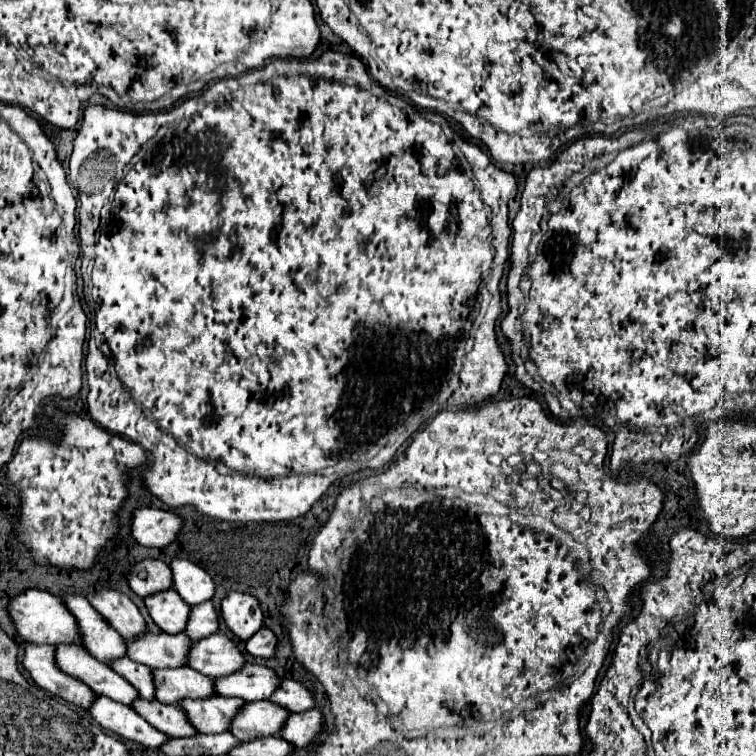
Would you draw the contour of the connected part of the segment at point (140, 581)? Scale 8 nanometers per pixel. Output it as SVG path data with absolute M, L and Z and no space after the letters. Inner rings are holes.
M163 560L137 562L129 574L129 586L141 598L169 590L171 588L171 566Z

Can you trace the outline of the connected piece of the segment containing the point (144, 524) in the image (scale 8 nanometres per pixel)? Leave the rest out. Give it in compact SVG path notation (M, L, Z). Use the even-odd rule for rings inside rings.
M145 506L135 510L131 534L141 546L165 548L177 540L183 526L185 520L179 514Z

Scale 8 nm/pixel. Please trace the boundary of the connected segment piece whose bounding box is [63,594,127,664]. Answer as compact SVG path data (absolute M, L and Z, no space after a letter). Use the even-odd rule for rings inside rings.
M67 594L63 596L63 600L77 618L83 636L83 646L87 648L87 652L91 652L97 660L107 664L115 658L125 656L127 646L123 646L123 636L109 622L105 622L105 618L89 604L87 598Z

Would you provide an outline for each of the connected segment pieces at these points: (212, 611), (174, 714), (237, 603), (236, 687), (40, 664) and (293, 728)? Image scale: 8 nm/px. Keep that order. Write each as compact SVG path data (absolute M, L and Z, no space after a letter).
M211 600L191 608L191 616L189 616L189 622L185 628L185 634L191 640L207 638L207 636L215 634L217 630L219 630L219 612Z
M135 700L133 708L157 730L165 732L171 738L189 738L195 736L195 726L187 722L187 714L179 710L179 706L171 704L161 704L157 700L147 702L147 700Z
M229 592L221 602L221 614L229 630L241 640L263 628L263 610L253 594Z
M245 664L231 676L217 678L215 690L219 696L239 696L247 702L265 700L275 694L275 686L279 686L279 674L263 664Z
M27 644L23 666L29 676L47 692L61 696L63 700L81 706L87 710L91 702L95 702L97 694L89 686L83 686L77 678L67 678L59 666L55 666L55 646L37 646Z
M317 708L307 710L307 712L299 712L299 714L291 714L281 730L281 736L287 742L291 742L293 746L305 748L321 732L323 724L325 724L325 716Z

